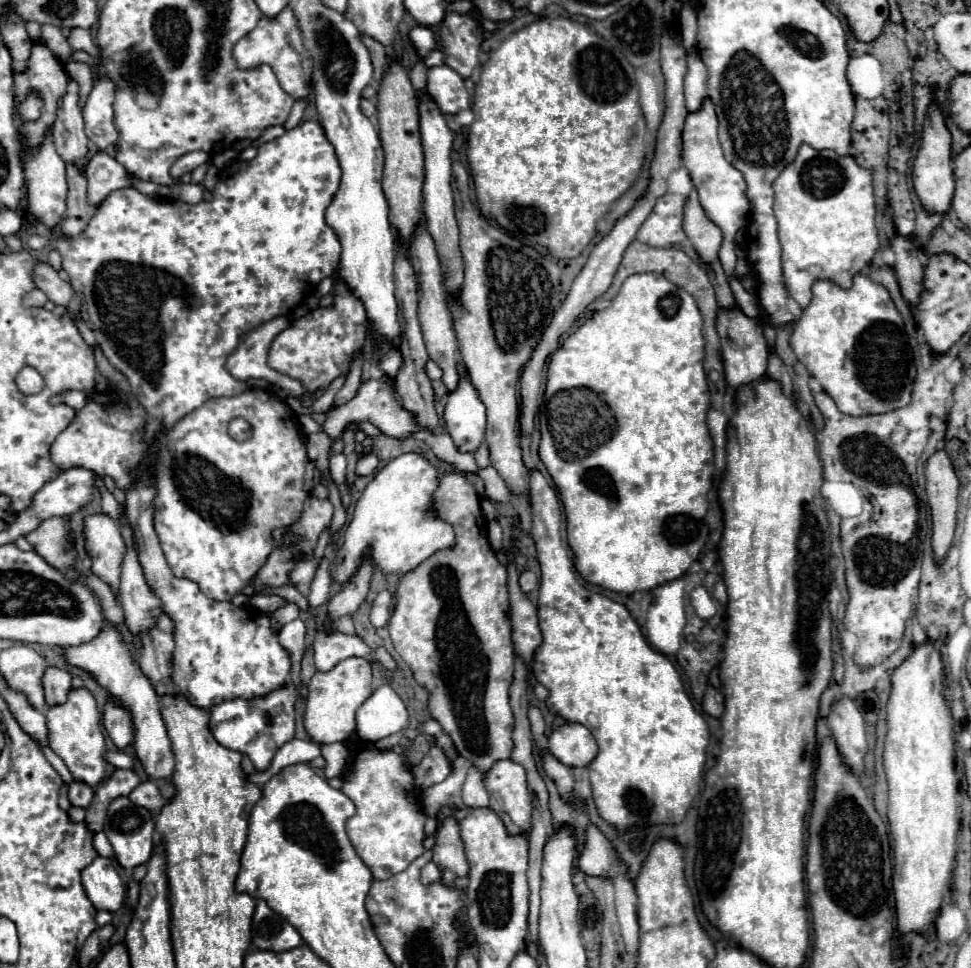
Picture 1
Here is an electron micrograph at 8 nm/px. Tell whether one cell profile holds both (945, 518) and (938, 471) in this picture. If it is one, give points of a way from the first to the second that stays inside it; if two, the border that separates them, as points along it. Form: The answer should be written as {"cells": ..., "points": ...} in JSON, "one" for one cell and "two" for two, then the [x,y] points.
{"cells":"one","points":[[945,515]]}

